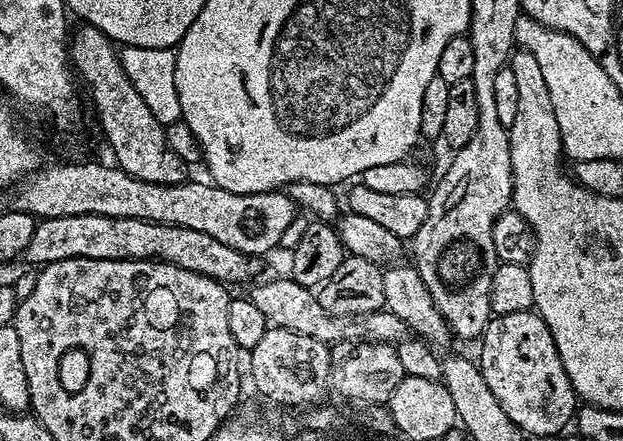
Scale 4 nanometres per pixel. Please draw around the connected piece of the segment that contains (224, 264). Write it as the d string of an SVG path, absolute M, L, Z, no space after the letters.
M99 214L38 219L37 229L27 246L24 259L37 264L33 266L44 266L51 262L63 262L67 258L155 259L198 272L212 280L220 280L226 286L245 283L248 285L254 279L252 276L260 270L262 263L258 257L231 250L231 246L223 246L223 242L211 238L211 234L180 228L174 224L156 224L139 218L111 218Z

